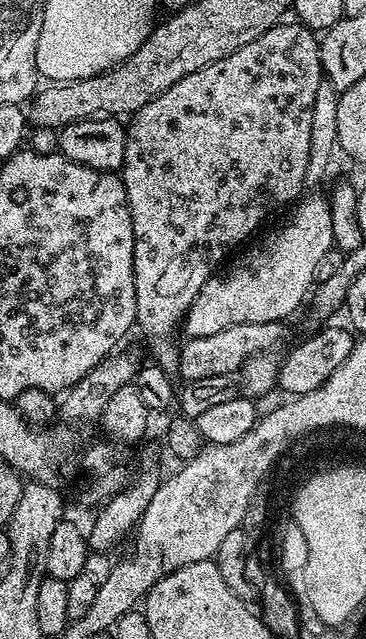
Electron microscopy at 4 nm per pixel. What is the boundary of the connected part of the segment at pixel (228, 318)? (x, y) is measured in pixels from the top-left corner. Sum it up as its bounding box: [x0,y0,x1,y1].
[183,197,334,338]

